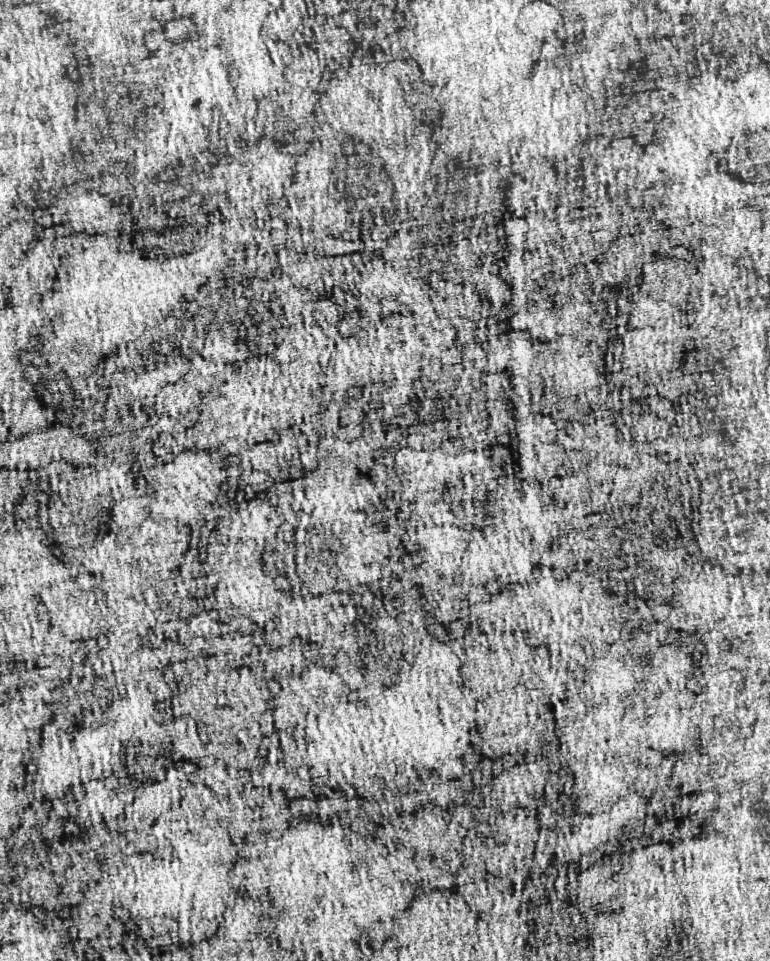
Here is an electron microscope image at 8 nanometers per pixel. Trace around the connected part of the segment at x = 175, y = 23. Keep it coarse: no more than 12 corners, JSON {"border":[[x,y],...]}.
{"border":[[187,16],[167,20],[167,40],[197,36],[195,22]]}

